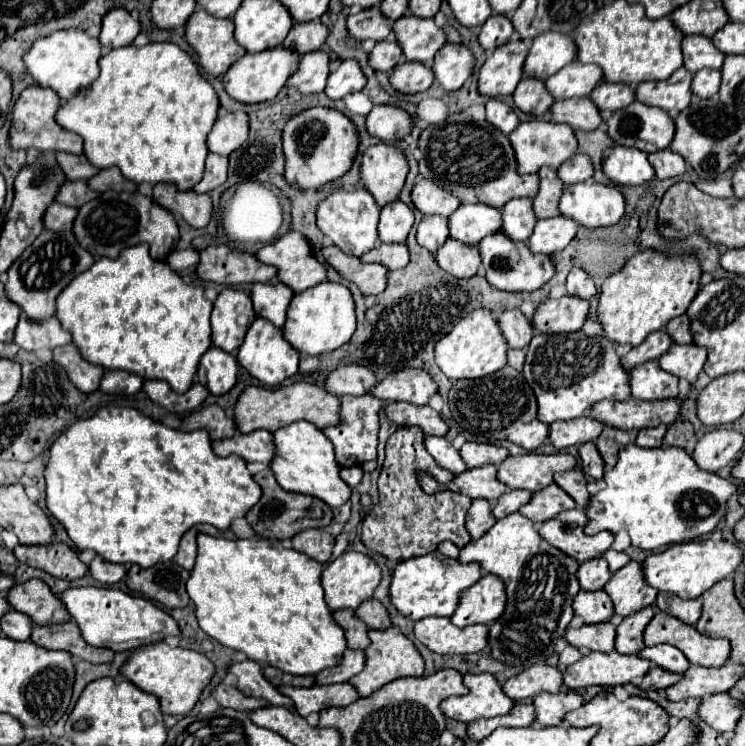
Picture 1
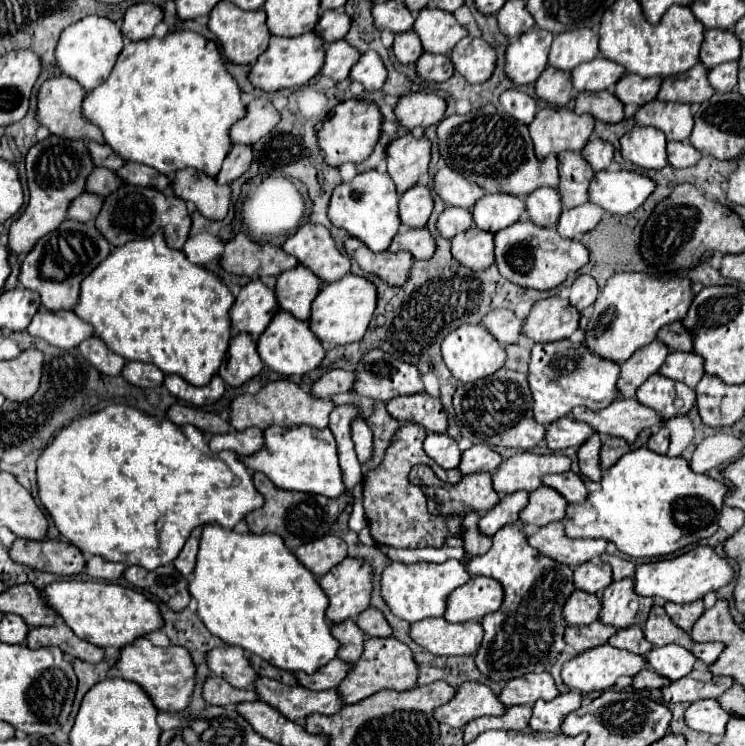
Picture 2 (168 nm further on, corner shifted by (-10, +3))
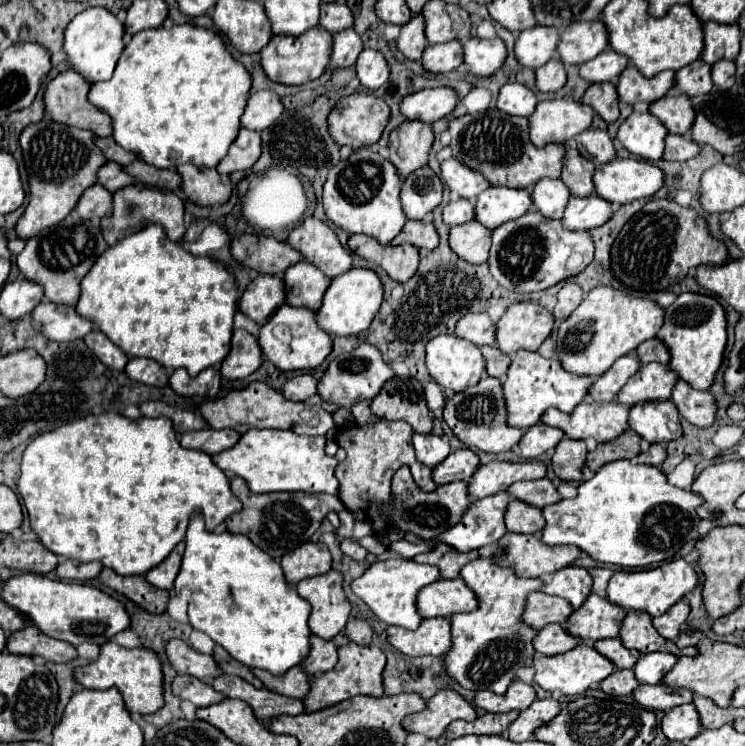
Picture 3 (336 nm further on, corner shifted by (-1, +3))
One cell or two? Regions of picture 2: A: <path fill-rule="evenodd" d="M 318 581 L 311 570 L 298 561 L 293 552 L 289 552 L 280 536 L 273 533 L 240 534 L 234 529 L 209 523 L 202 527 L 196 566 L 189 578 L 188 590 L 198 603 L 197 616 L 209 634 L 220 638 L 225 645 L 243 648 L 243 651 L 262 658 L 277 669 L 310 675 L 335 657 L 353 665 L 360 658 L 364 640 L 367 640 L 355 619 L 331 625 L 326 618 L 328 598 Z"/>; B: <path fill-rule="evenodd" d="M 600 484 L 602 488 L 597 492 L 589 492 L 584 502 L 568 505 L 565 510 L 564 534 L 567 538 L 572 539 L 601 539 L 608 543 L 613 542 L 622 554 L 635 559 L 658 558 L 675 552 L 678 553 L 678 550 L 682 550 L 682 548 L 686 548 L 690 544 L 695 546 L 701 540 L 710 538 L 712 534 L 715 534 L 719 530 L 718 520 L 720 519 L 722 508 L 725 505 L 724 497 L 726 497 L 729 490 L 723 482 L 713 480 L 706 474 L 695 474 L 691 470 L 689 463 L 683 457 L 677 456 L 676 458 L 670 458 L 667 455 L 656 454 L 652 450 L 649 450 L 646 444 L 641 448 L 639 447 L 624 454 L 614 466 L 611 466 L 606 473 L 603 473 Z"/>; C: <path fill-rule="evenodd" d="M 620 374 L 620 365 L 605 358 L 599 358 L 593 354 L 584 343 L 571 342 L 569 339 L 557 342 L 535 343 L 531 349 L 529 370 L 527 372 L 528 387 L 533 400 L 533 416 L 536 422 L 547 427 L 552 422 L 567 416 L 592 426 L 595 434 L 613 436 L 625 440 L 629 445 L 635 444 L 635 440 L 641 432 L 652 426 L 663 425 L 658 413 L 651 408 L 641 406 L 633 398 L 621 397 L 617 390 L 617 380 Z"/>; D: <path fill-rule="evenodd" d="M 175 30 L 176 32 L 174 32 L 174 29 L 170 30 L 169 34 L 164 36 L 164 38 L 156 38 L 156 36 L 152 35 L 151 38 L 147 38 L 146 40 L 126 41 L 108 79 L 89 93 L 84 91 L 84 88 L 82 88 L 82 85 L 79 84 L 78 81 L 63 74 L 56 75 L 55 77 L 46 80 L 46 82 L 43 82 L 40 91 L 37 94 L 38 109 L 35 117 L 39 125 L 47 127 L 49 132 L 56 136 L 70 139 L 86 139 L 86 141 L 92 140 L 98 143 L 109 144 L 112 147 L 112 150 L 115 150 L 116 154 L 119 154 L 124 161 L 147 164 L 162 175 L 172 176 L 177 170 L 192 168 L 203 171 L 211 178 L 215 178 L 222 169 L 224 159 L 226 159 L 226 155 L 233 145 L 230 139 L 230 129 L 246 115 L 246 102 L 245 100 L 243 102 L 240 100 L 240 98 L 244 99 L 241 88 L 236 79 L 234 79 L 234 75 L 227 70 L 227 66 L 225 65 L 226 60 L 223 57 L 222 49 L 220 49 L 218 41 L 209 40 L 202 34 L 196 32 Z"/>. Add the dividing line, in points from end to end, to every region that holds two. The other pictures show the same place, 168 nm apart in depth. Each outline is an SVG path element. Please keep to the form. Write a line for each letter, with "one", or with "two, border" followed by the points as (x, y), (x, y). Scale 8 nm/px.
A: two, border (331, 625), (330, 633), (339, 644), (335, 656)
B: one
C: two, border (619, 396), (601, 409), (592, 410), (587, 407), (577, 406), (569, 415)
D: two, border (87, 93), (81, 103), (82, 114), (99, 128), (105, 142)

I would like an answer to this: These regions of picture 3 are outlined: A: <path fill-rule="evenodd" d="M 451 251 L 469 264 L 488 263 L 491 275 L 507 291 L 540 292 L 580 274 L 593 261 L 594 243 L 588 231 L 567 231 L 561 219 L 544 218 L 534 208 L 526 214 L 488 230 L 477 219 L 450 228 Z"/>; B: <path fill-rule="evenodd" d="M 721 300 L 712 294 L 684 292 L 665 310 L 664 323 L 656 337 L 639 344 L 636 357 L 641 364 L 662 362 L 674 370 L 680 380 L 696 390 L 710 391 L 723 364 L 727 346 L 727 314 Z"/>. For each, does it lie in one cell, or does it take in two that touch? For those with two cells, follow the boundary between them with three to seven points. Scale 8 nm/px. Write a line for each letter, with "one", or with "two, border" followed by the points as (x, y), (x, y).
A: two, border (492, 230), (490, 246), (488, 262)
B: two, border (656, 337), (663, 343), (670, 354), (668, 362)

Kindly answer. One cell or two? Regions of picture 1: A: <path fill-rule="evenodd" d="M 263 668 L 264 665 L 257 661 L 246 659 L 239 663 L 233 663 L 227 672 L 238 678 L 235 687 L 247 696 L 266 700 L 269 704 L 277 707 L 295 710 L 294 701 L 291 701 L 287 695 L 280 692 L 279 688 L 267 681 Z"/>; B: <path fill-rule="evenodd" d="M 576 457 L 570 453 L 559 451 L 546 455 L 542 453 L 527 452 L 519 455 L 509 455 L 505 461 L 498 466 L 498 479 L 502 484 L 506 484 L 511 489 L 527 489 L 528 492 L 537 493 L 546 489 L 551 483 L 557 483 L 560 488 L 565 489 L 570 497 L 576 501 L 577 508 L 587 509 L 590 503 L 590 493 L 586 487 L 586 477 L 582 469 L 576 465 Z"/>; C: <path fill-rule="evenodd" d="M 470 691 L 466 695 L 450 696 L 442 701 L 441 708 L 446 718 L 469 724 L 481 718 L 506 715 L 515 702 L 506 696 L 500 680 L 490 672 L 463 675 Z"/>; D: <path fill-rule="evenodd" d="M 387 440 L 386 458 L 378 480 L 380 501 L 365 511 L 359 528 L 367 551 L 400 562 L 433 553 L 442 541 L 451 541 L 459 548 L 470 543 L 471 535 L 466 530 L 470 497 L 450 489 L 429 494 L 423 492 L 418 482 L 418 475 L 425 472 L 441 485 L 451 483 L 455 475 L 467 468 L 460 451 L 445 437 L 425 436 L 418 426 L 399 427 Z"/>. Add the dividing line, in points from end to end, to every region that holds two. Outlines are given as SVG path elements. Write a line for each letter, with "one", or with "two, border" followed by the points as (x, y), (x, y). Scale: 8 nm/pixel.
A: one
B: two, border (576, 468), (557, 472), (553, 476), (555, 481)
C: one
D: two, border (425, 436), (423, 444), (427, 452), (441, 466), (447, 468), (454, 475)

